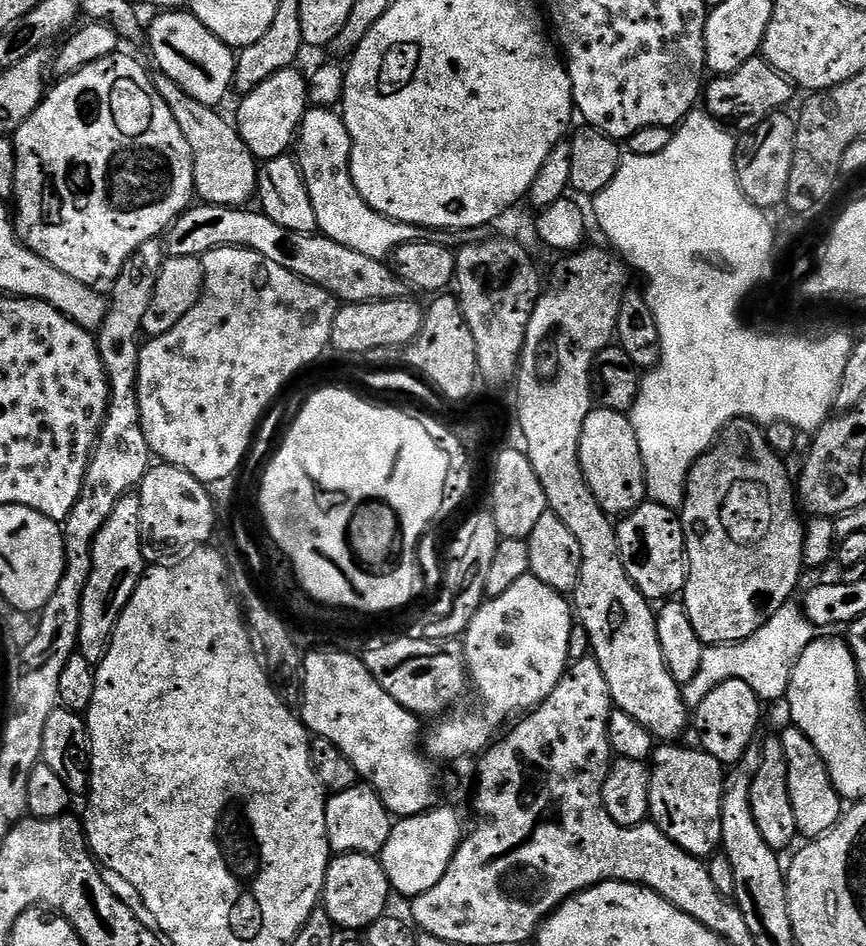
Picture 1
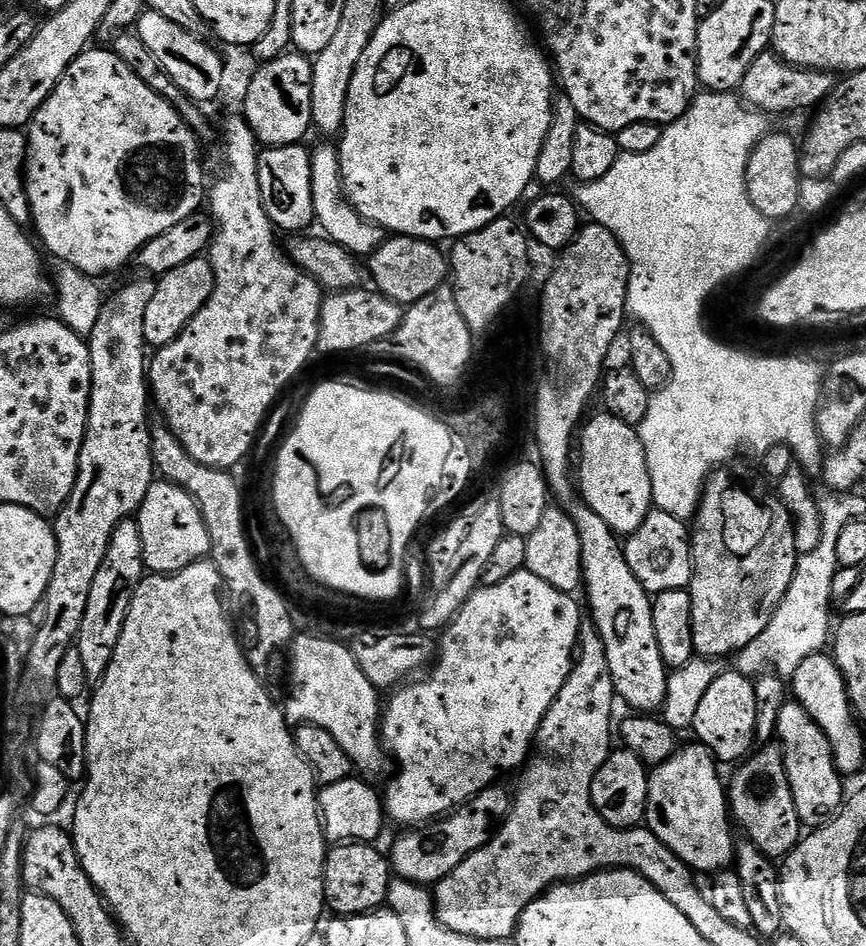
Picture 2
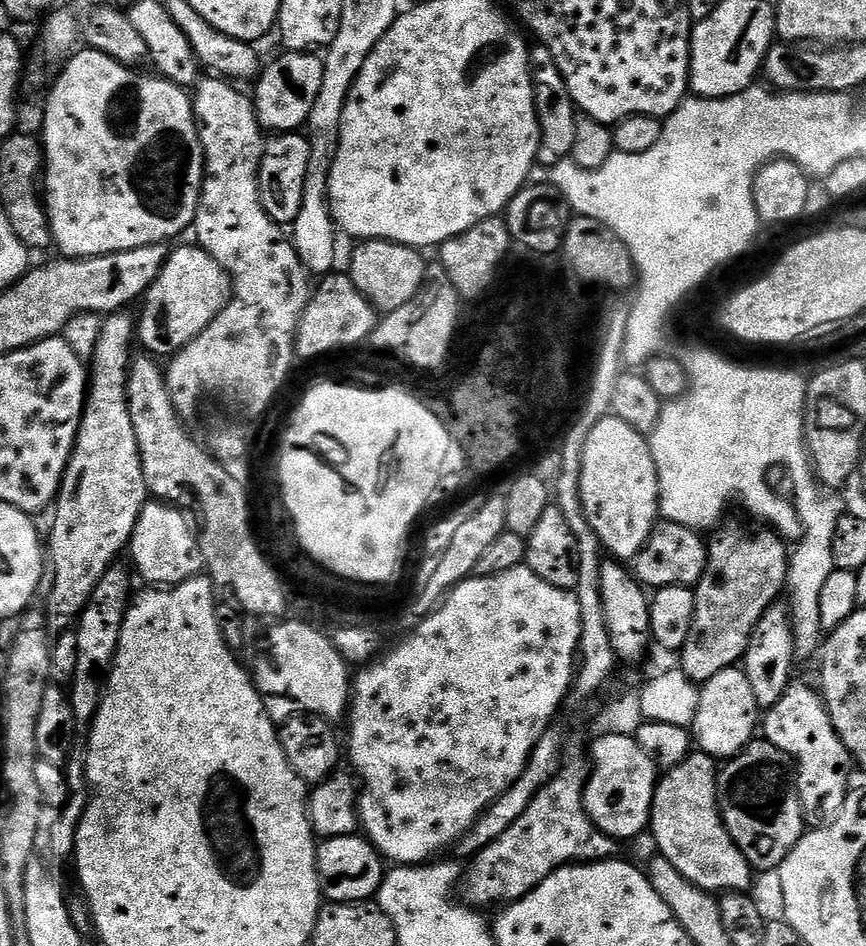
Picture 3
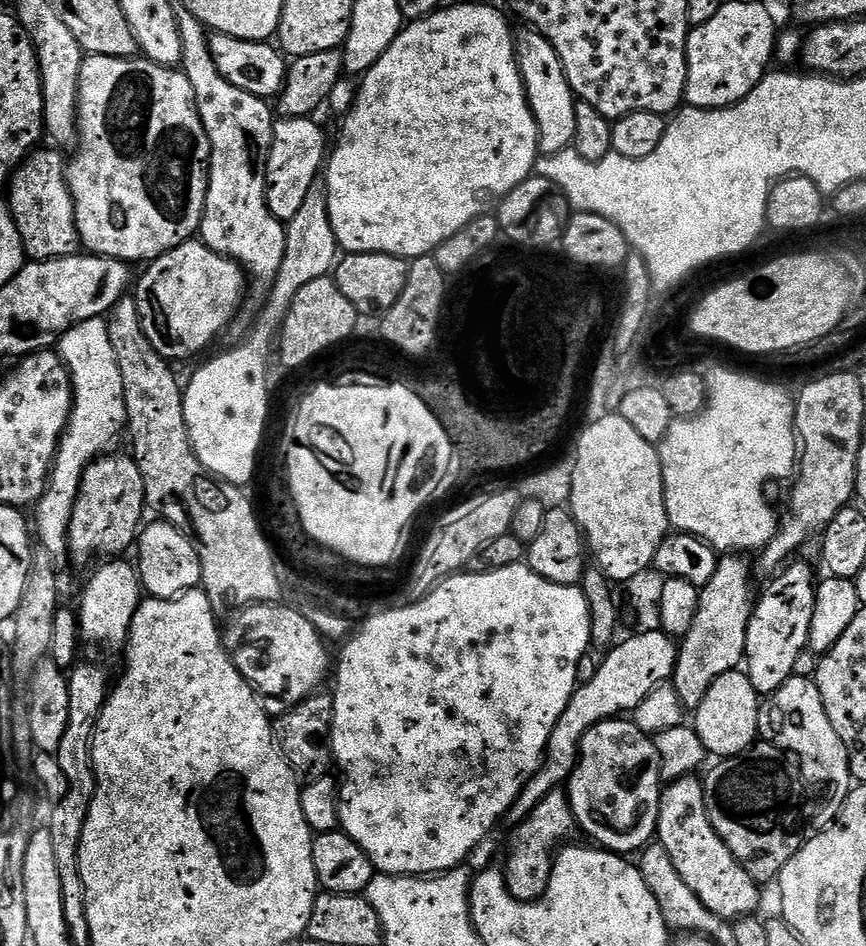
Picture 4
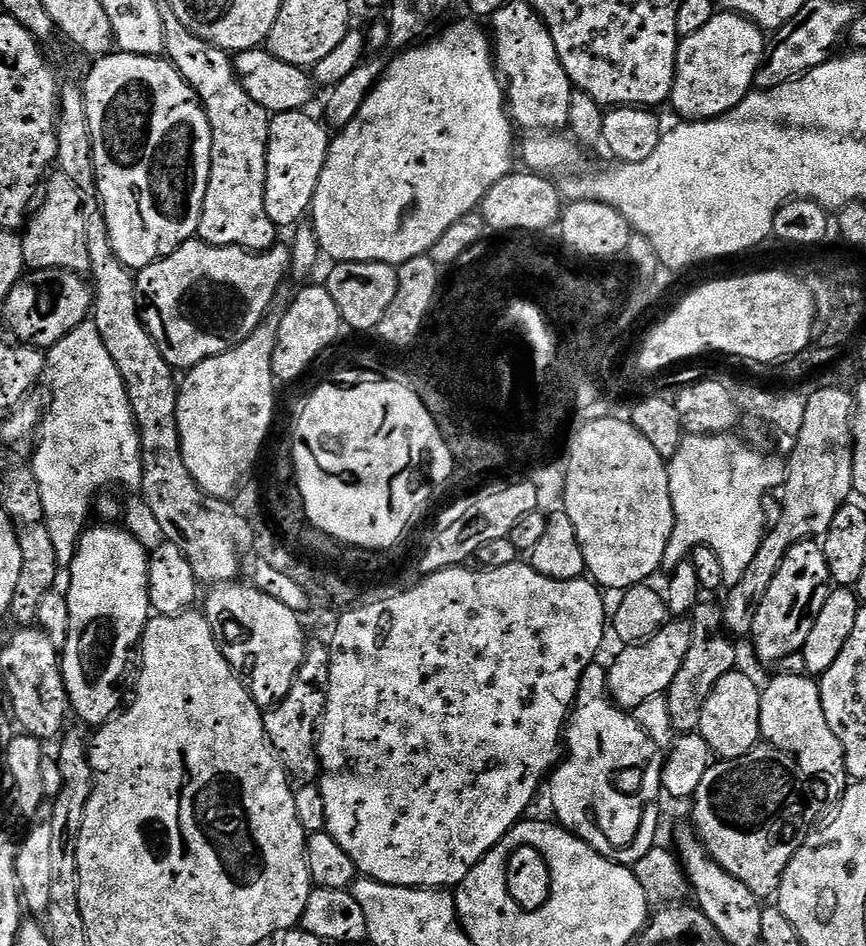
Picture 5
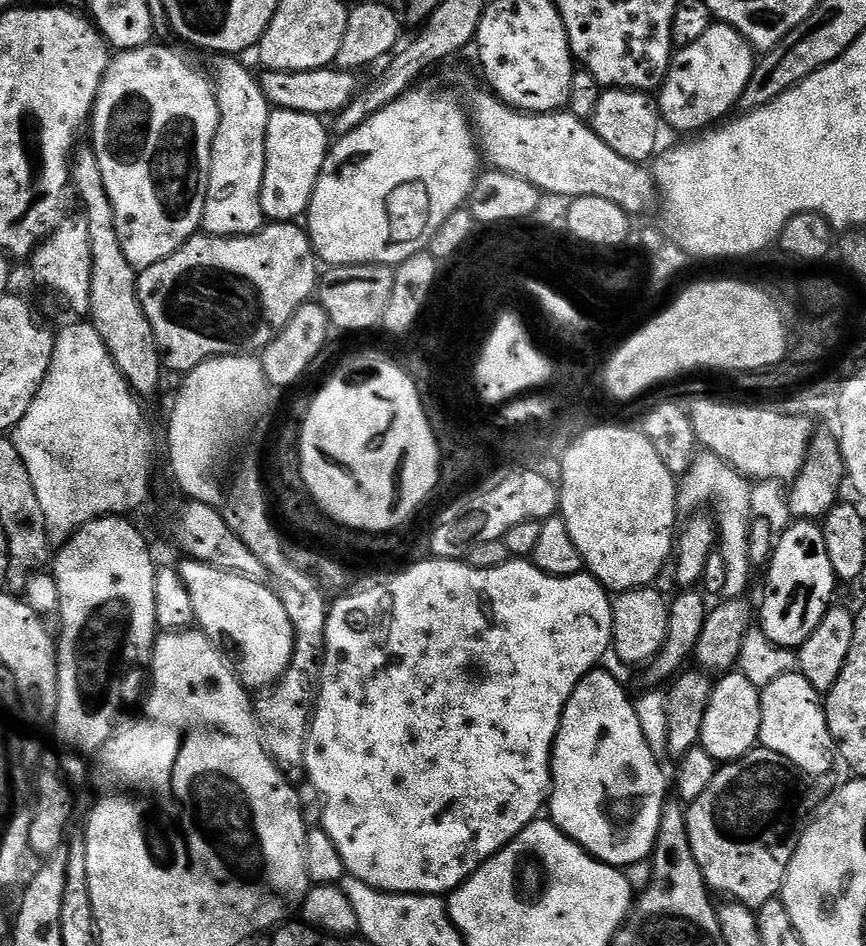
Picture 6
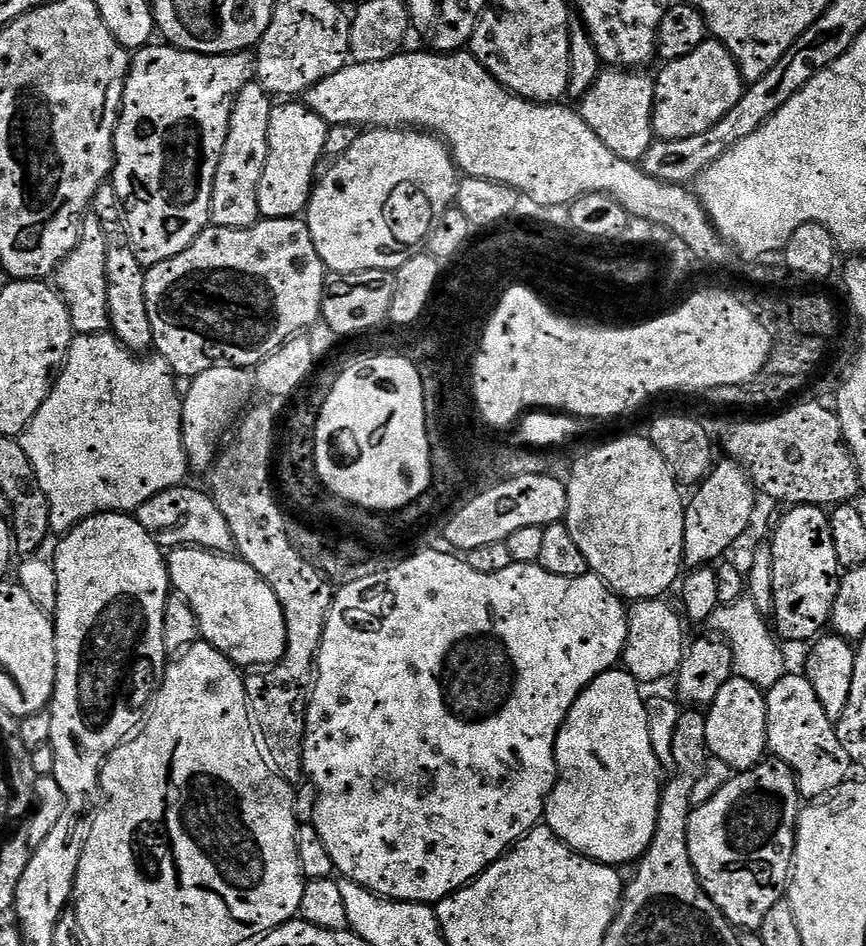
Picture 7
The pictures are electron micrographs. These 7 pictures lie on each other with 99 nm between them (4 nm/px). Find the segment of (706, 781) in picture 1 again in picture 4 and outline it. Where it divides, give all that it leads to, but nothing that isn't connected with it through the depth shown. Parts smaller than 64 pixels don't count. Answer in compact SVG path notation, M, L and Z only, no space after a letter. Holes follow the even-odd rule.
M691 775L675 780L661 791L656 836L658 843L670 854L682 880L690 886L703 906L721 919L735 922L741 916L751 916L757 911L761 885L741 866L738 858L730 854L730 846L726 846L714 830L706 810L703 783L696 779L695 775Z

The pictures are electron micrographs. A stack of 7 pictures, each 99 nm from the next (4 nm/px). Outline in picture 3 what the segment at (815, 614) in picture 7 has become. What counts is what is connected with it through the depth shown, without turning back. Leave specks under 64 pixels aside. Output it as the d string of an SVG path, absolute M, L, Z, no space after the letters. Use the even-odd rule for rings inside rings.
M784 602L772 604L762 614L758 626L748 643L748 649L744 652L742 667L746 678L750 678L750 687L754 690L754 702L762 710L767 710L786 694L789 684L793 683L792 663L798 660L796 655L796 639L792 633L793 615L789 605Z

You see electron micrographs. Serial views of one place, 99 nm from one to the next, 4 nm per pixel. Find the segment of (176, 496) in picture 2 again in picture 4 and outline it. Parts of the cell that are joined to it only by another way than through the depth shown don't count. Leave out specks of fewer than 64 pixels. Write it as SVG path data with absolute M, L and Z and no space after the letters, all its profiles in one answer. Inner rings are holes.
M156 520L153 524L145 523L138 533L134 567L140 577L141 589L153 600L172 600L191 588L201 587L200 549L185 529L184 532L164 520Z

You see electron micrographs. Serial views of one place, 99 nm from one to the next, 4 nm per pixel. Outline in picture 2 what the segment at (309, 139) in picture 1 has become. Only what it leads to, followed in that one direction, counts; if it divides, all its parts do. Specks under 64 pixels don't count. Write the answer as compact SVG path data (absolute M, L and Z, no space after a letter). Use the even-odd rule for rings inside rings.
M324 142L320 149L312 152L312 201L314 202L312 215L318 228L320 224L319 231L327 239L351 252L353 256L367 258L378 250L378 246L384 244L386 239L384 229L362 218L362 214L354 210L354 206L344 193L344 183L340 173L340 153L335 143Z

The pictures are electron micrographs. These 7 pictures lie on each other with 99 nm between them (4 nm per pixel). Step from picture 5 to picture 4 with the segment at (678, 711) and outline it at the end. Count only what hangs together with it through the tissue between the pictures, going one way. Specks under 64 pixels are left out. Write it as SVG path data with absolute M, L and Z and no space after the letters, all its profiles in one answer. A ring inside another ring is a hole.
M724 554L717 559L714 578L710 578L710 582L706 582L706 586L700 589L698 614L694 614L694 626L690 626L688 633L679 641L676 669L672 672L670 683L678 694L680 705L686 710L694 710L702 706L702 698L706 698L706 690L710 690L710 686L714 686L714 682L722 678L722 674L737 671L744 660L746 630L754 607L752 568L744 560L747 559L740 554Z

